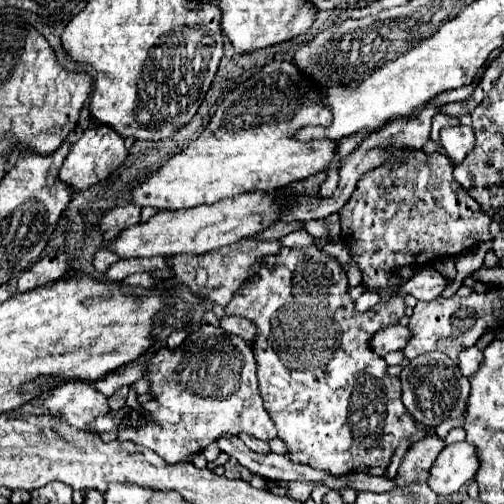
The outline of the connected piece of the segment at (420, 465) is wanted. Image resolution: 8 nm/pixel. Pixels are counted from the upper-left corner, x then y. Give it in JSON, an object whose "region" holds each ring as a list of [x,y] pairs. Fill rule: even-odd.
{"region":[[[436,434],[426,436],[418,440],[418,444],[412,444],[410,450],[404,454],[400,470],[398,470],[398,486],[406,486],[412,482],[426,482],[428,470],[434,464],[436,456],[444,450],[444,440]]]}

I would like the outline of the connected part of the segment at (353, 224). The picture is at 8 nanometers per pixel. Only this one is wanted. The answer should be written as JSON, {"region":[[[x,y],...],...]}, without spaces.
{"region":[[[416,150],[414,154],[410,154],[410,158],[404,158],[402,162],[398,162],[396,168],[394,168],[394,164],[390,164],[390,166],[388,166],[388,164],[382,164],[382,166],[378,166],[378,168],[366,172],[366,174],[358,180],[358,184],[356,184],[356,188],[354,188],[354,194],[352,194],[352,196],[348,198],[348,202],[338,210],[338,216],[340,216],[340,224],[342,224],[342,238],[344,238],[344,242],[346,242],[348,250],[350,250],[350,262],[358,266],[358,270],[360,270],[360,274],[362,274],[362,284],[366,284],[368,290],[384,290],[384,288],[390,288],[390,286],[400,286],[400,284],[402,284],[402,278],[394,276],[394,270],[396,270],[396,268],[402,268],[402,266],[428,266],[428,264],[436,262],[438,258],[460,256],[464,250],[468,250],[468,248],[472,248],[472,246],[476,246],[476,244],[480,244],[480,242],[488,242],[488,240],[492,238],[492,236],[490,236],[490,216],[484,214],[484,212],[480,210],[478,202],[476,202],[474,198],[470,198],[468,192],[452,178],[452,170],[454,170],[454,164],[452,164],[444,154],[438,154],[438,152],[436,152],[436,154],[428,156],[428,154],[424,154],[422,150]]]}

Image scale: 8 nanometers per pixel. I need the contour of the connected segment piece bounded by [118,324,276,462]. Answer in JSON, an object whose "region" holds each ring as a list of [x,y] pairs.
{"region":[[[206,324],[206,326],[200,326],[196,332],[188,334],[182,346],[174,350],[168,350],[168,348],[156,350],[152,358],[148,360],[146,378],[150,382],[150,394],[154,396],[154,400],[144,404],[144,408],[148,411],[147,415],[141,416],[144,428],[134,428],[134,430],[124,428],[120,430],[118,438],[132,440],[154,450],[166,462],[190,460],[192,454],[204,450],[210,442],[218,440],[222,434],[238,436],[240,432],[244,432],[264,442],[270,442],[272,438],[276,438],[276,428],[270,416],[266,414],[262,406],[262,398],[258,394],[254,352],[248,342],[242,342],[238,336],[222,332],[222,328]]]}

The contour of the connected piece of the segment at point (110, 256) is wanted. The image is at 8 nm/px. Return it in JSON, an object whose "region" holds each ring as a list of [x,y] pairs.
{"region":[[[100,248],[94,254],[94,268],[98,274],[104,274],[108,270],[108,266],[118,262],[118,260],[120,260],[120,256],[114,256],[114,252],[106,252],[106,248]]]}

